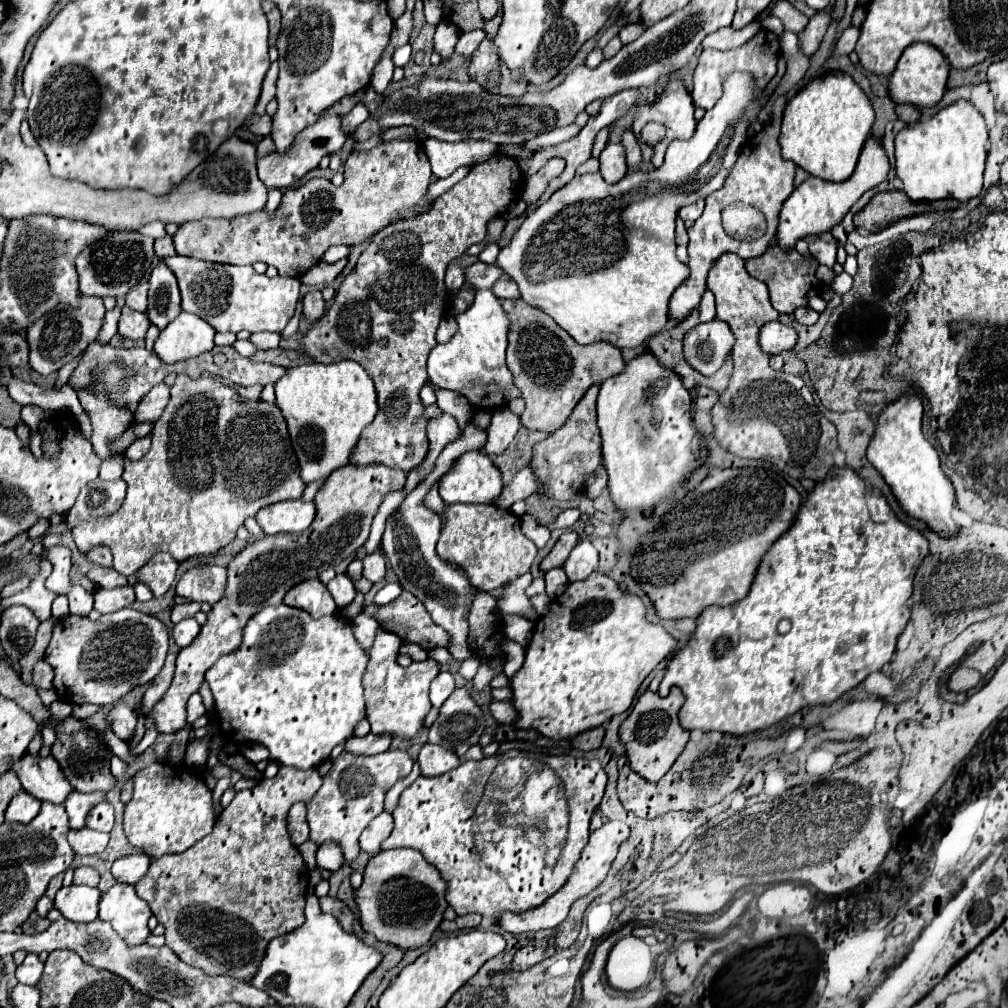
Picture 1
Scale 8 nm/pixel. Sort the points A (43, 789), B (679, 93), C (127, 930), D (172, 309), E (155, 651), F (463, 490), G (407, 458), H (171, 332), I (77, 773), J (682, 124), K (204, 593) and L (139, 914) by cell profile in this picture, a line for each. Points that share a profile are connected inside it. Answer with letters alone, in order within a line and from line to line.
A
B J
C L
D
E
F
G
H
I
K

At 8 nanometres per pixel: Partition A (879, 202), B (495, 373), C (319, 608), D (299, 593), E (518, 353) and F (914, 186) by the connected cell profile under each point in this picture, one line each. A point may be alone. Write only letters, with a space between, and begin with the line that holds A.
A
B
C D
E
F

